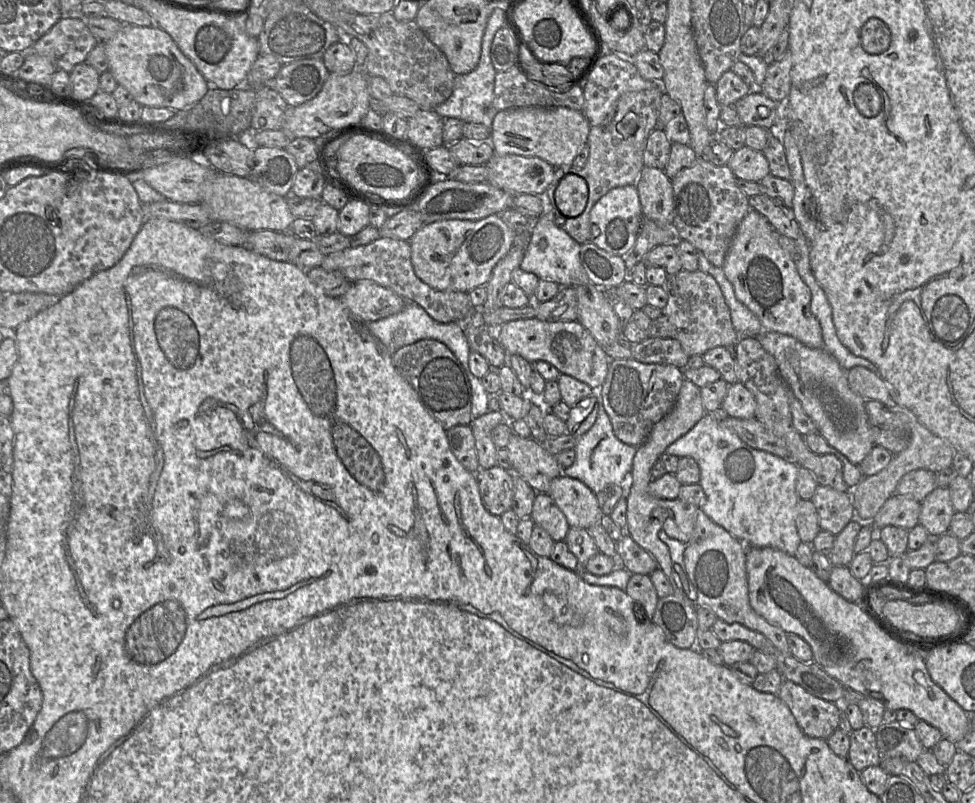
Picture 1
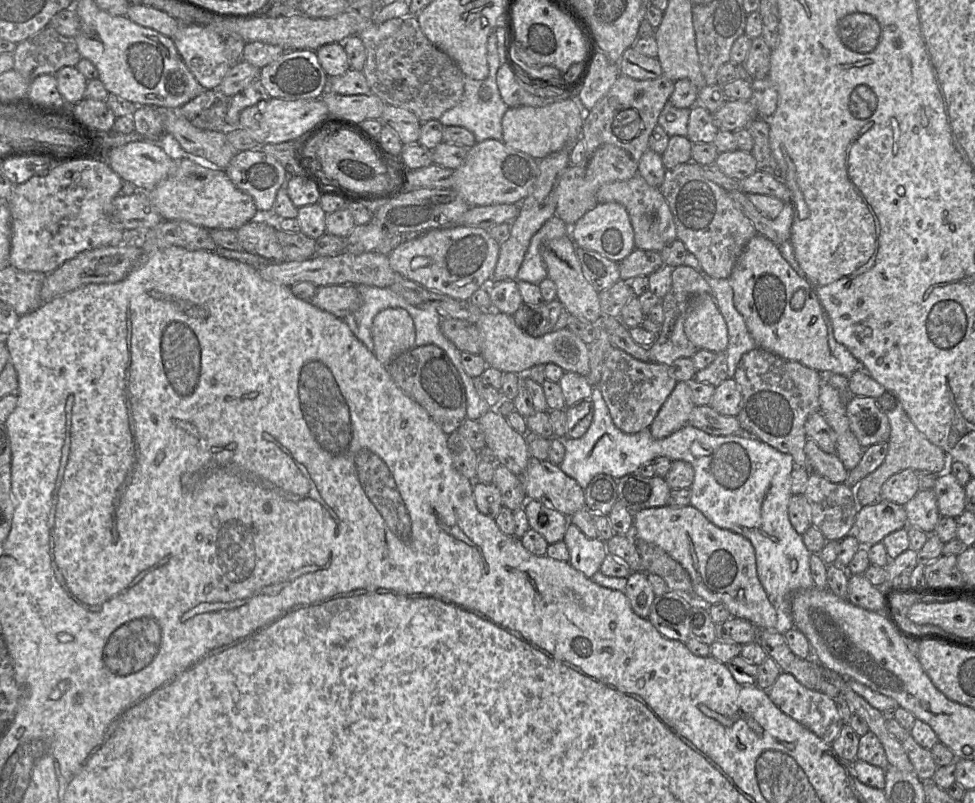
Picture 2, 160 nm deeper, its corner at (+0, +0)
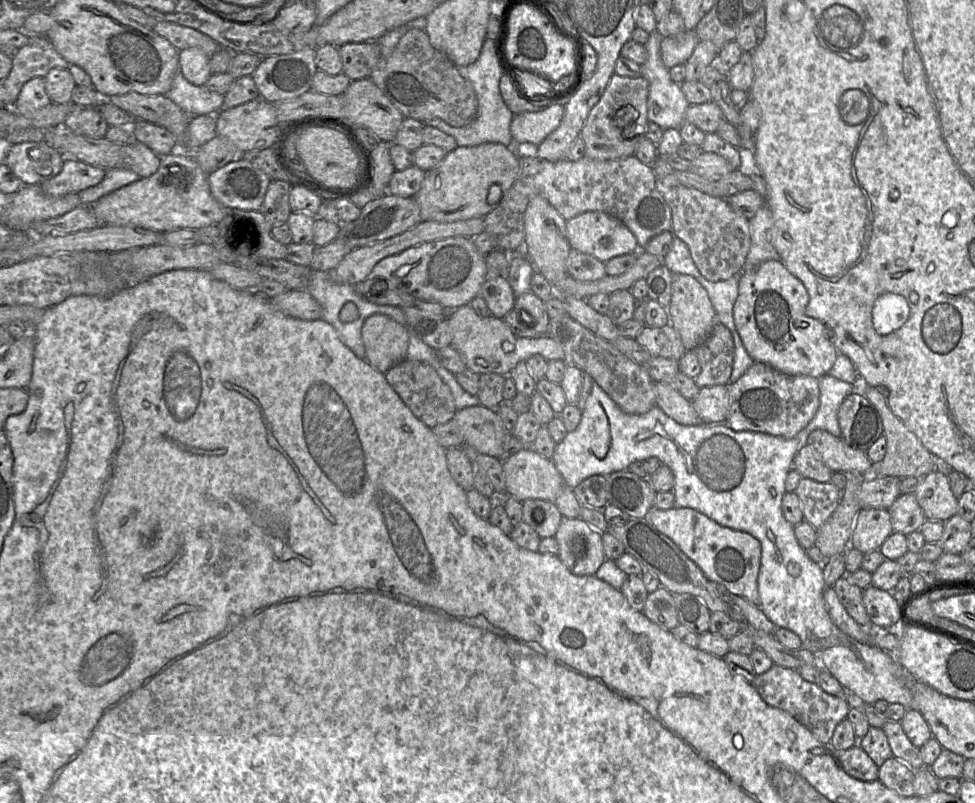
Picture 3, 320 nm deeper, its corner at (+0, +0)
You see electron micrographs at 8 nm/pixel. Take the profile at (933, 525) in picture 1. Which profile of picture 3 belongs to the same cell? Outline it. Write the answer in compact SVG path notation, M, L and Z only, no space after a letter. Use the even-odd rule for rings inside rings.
M914 493L900 495L888 508L894 532L908 535L920 531L927 521Z

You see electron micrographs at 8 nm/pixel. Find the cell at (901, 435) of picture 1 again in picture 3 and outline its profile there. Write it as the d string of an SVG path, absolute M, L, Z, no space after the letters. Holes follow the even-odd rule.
M859 389L844 399L838 411L838 421L843 440L863 451L868 450L884 432L877 408Z

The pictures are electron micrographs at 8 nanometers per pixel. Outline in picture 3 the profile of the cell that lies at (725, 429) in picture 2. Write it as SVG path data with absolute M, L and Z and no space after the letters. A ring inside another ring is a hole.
M656 382L656 406L681 425L699 425L701 418L691 401L684 398L671 384Z

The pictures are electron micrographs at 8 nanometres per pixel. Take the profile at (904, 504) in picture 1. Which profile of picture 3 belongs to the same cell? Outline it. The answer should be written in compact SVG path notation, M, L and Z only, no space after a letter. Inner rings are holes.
M862 508L856 516L849 547L862 553L878 550L893 532L888 509Z

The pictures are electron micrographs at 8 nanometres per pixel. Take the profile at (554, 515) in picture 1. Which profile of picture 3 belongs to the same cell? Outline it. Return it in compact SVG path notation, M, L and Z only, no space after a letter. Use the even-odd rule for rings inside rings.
M527 499L522 501L522 521L543 539L555 536L562 515L552 501Z

